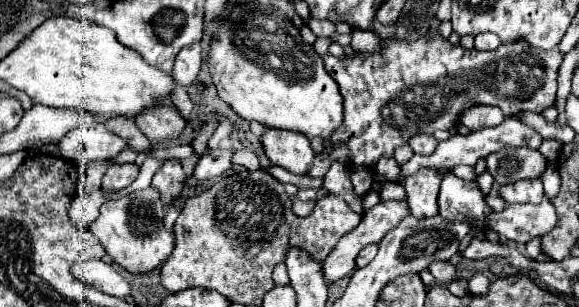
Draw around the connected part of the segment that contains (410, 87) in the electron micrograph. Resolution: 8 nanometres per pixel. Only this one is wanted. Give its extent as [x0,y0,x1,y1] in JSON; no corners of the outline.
[323,20,563,168]

